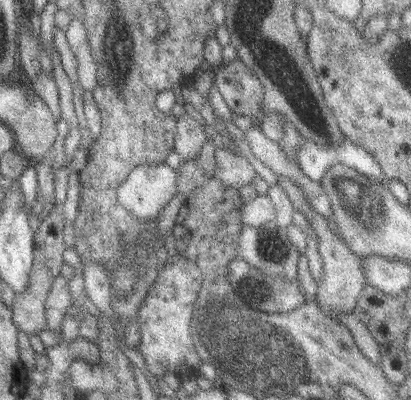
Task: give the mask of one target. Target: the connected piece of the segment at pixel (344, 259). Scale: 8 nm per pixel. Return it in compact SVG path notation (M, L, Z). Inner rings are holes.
M277 176L277 178L278 187L284 191L284 195L288 197L293 208L299 210L306 217L306 220L310 222L314 236L316 236L317 253L322 263L314 298L317 309L322 315L334 320L342 316L349 316L360 294L362 285L366 283L361 271L361 260L363 257L356 256L341 239L338 239L330 231L327 219L322 218L310 209L308 203L306 203L306 199L304 199L304 195L300 193L295 184L292 184L284 176Z

